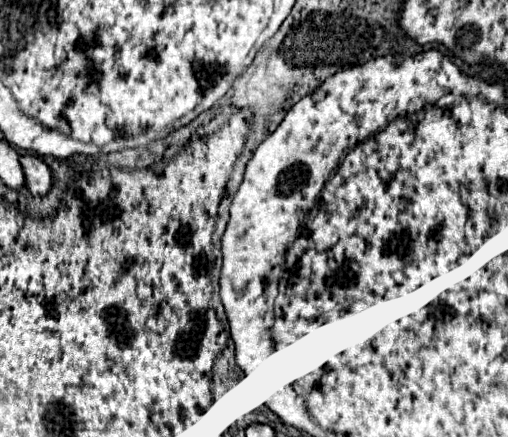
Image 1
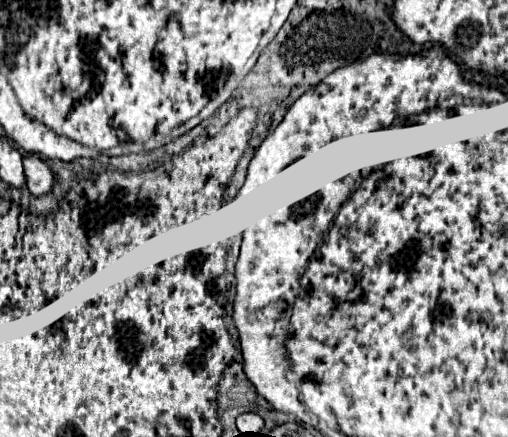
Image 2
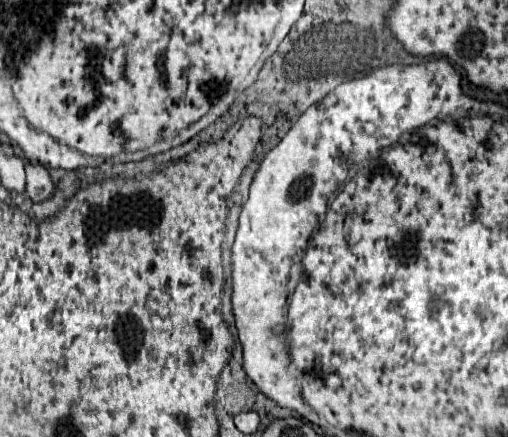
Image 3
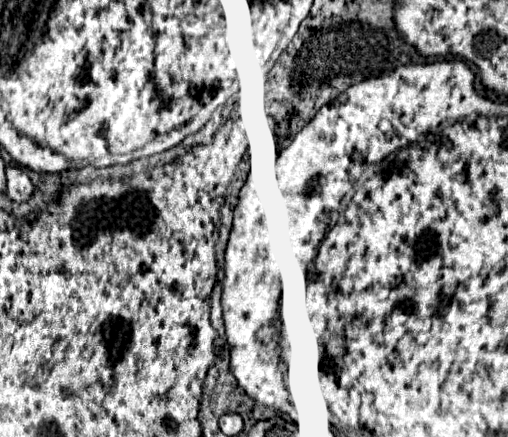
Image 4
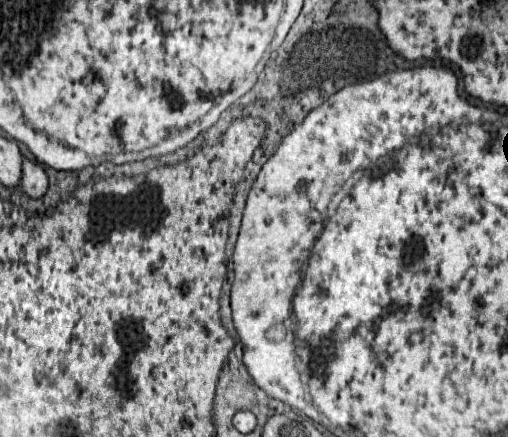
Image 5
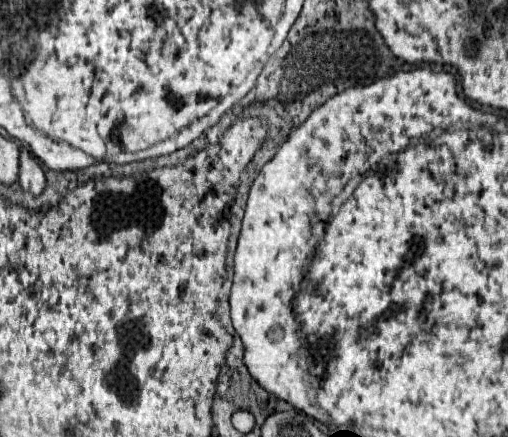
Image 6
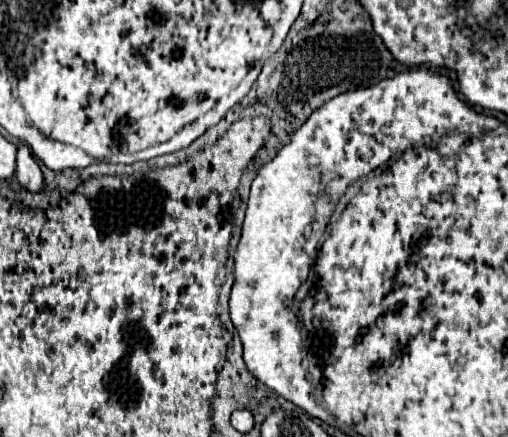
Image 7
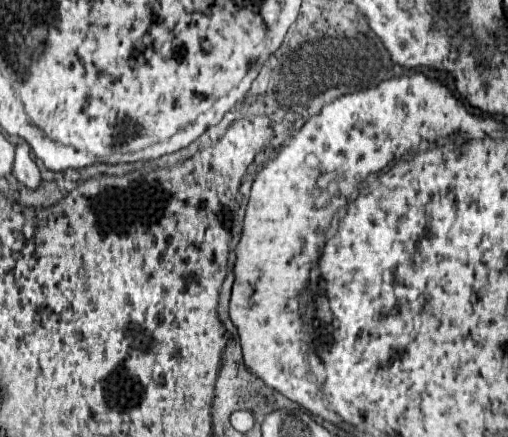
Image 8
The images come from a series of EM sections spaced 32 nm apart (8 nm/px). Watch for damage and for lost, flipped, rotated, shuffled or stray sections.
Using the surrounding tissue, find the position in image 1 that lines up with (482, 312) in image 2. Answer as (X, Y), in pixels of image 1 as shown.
(484, 312)

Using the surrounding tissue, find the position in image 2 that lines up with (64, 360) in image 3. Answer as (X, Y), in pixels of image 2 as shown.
(67, 368)

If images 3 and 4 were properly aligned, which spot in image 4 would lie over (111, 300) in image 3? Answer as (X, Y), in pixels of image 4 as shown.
(101, 302)

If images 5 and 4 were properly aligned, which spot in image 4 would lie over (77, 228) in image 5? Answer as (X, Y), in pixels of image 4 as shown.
(64, 230)

